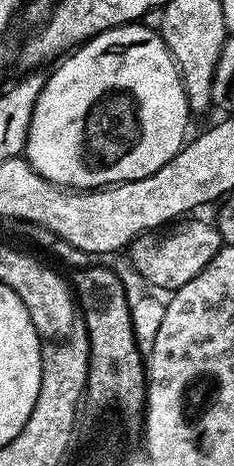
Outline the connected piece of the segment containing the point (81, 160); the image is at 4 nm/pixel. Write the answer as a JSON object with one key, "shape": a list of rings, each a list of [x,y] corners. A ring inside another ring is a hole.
{"shape":[[[129,24],[127,26],[116,26],[113,30],[103,30],[100,34],[89,38],[87,42],[77,46],[60,64],[61,66],[52,75],[49,73],[45,77],[42,92],[34,104],[34,114],[28,129],[28,139],[24,145],[26,161],[46,181],[70,190],[99,190],[102,186],[115,186],[117,182],[142,180],[154,172],[158,172],[158,168],[162,168],[162,164],[169,162],[180,151],[181,146],[185,145],[186,137],[184,138],[184,133],[188,130],[190,111],[186,100],[186,92],[184,91],[184,81],[180,79],[176,62],[170,56],[168,49],[164,47],[164,41],[161,40],[157,31],[151,30],[149,26],[143,24]]]}

